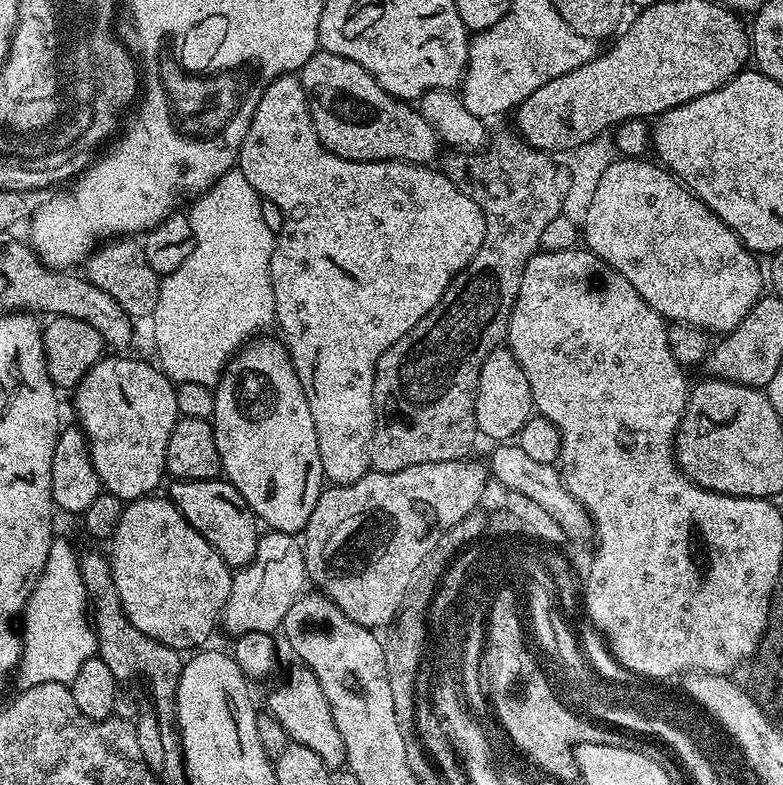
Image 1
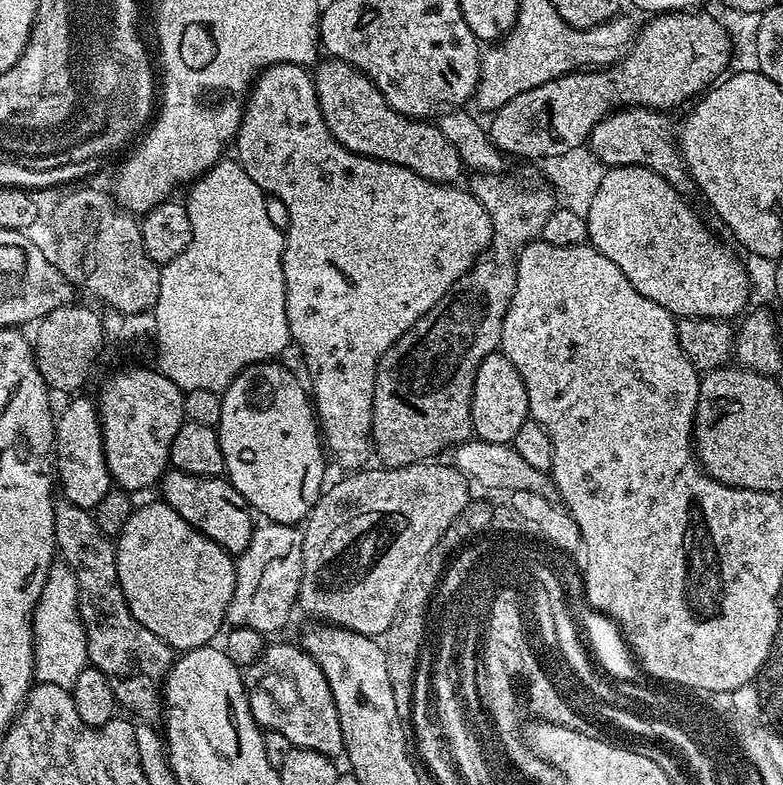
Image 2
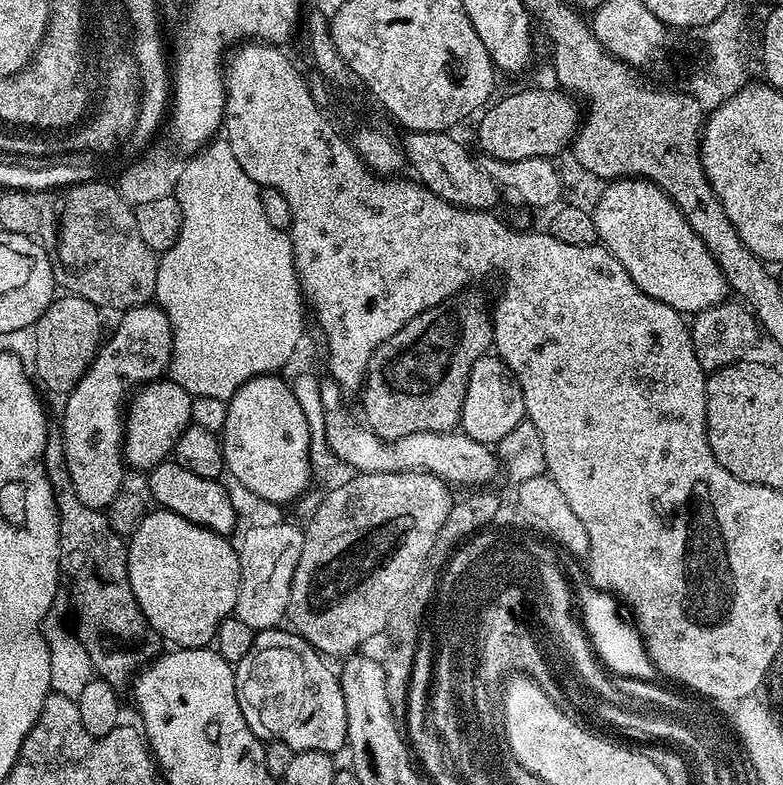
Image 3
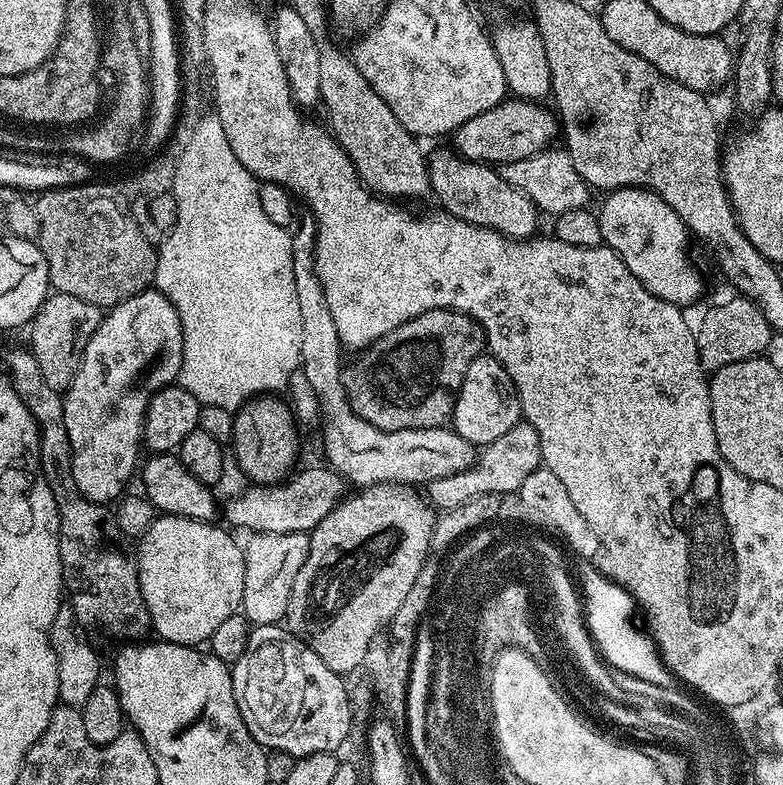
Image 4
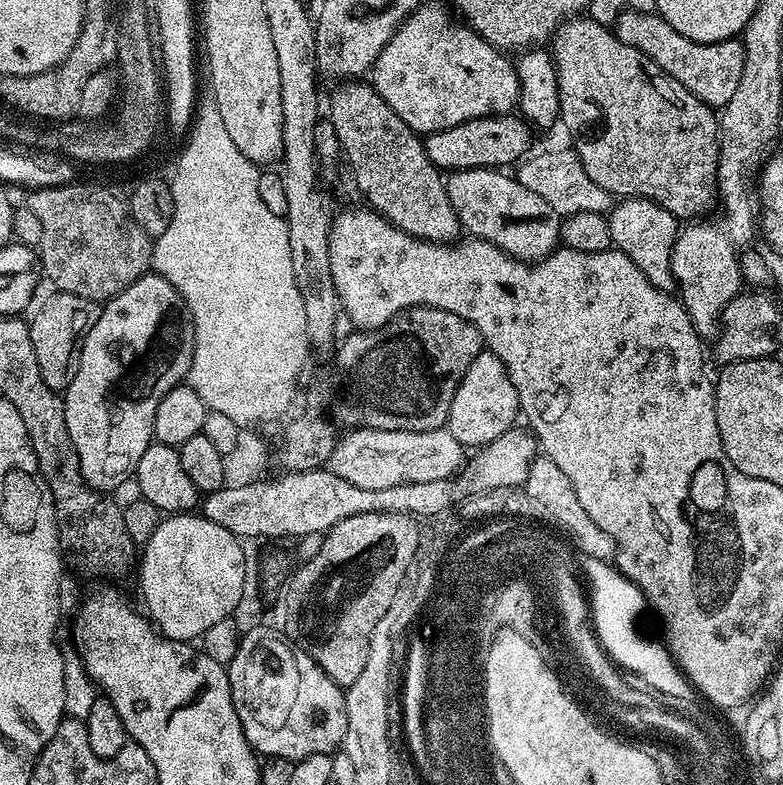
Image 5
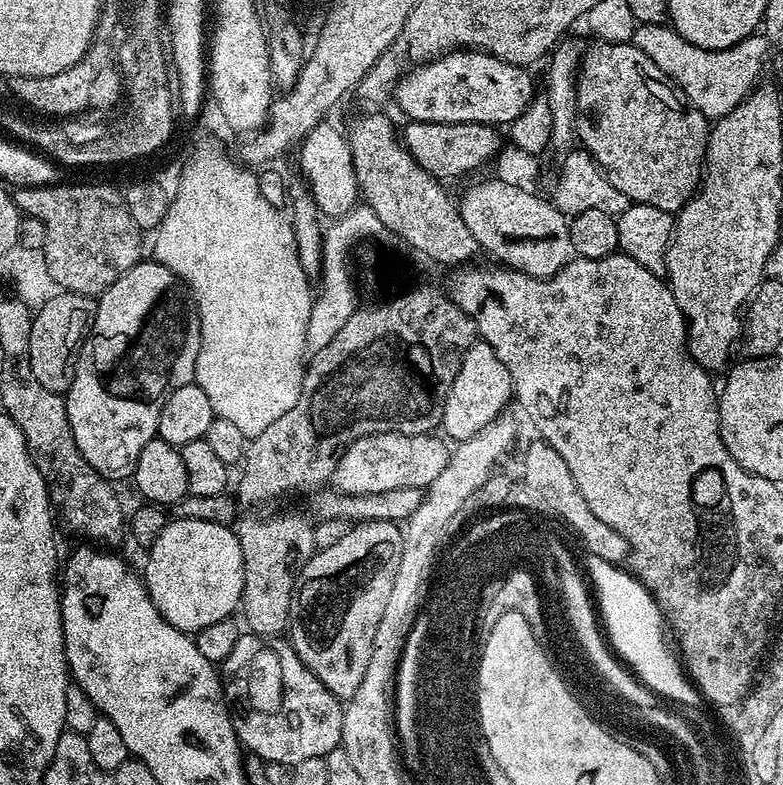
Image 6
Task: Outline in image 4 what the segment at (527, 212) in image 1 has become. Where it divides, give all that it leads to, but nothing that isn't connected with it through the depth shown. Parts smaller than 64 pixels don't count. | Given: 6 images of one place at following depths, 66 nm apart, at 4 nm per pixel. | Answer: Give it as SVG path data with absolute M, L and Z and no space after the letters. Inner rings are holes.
M439 308L438 310L430 310L418 318L410 318L410 322L398 326L390 334L378 338L373 344L370 344L367 348L363 349L363 351L359 353L360 360L354 361L349 368L347 365L343 377L344 388L348 391L350 406L354 410L354 414L358 414L358 418L370 422L370 426L378 426L387 432L414 430L415 428L439 428L447 425L452 418L452 411L456 405L456 395L462 386L462 378L466 378L466 370L470 370L470 362L474 362L474 358L478 358L485 351L485 348L486 337L484 335L484 329L481 328L472 317L467 316L466 314L451 312L449 308Z

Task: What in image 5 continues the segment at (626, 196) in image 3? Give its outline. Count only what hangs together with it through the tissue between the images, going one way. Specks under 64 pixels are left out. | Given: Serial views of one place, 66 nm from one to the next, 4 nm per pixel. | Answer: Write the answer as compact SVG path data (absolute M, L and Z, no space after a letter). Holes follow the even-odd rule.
M624 198L613 203L607 217L615 251L626 254L626 258L630 258L630 262L634 262L634 266L638 266L638 270L650 278L655 288L672 292L672 247L678 235L676 216L650 199Z

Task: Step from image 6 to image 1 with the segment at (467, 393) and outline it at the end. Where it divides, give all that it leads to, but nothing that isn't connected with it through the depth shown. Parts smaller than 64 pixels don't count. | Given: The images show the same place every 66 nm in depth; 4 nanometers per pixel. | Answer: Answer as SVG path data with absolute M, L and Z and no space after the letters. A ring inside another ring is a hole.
M508 347L496 348L482 362L476 391L476 431L481 437L489 436L492 442L508 442L519 437L522 426L534 414L530 382Z

